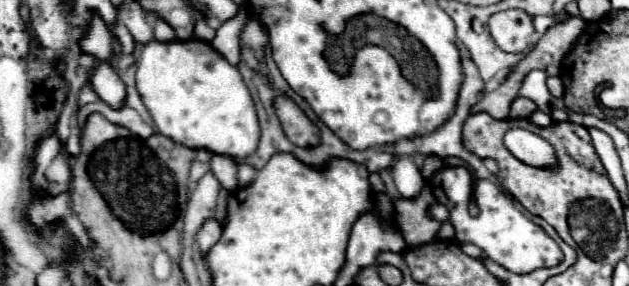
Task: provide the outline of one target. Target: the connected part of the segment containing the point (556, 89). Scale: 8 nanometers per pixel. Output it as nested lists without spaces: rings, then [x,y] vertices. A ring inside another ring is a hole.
[[[559,76],[548,77],[546,84],[553,97],[555,98],[563,97],[565,89]]]

